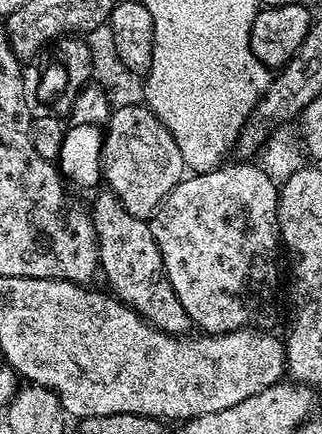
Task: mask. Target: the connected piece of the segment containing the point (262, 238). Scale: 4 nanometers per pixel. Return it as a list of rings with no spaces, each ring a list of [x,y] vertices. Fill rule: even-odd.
[[[231,163],[228,167],[219,165],[210,171],[188,174],[180,179],[179,184],[163,198],[162,203],[160,203],[149,220],[151,232],[157,241],[157,249],[161,249],[163,268],[167,274],[167,280],[173,285],[173,293],[177,293],[185,313],[189,313],[192,324],[200,332],[209,335],[224,335],[227,331],[259,329],[266,324],[263,322],[275,311],[275,286],[279,283],[279,271],[275,268],[275,254],[281,251],[281,240],[279,237],[279,187],[276,180],[264,168],[263,171],[259,167],[254,167],[251,163]]]

